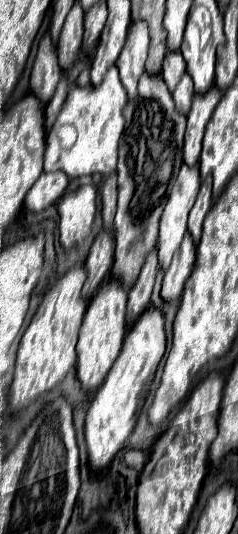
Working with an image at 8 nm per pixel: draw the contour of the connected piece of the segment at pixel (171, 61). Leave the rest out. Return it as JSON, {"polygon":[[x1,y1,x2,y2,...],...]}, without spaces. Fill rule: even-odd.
{"polygon":[[166,52,164,64,162,64,162,78,164,78,168,90,176,88,180,76,184,72,186,72,186,64,184,64,184,58,180,56,180,52]]}

